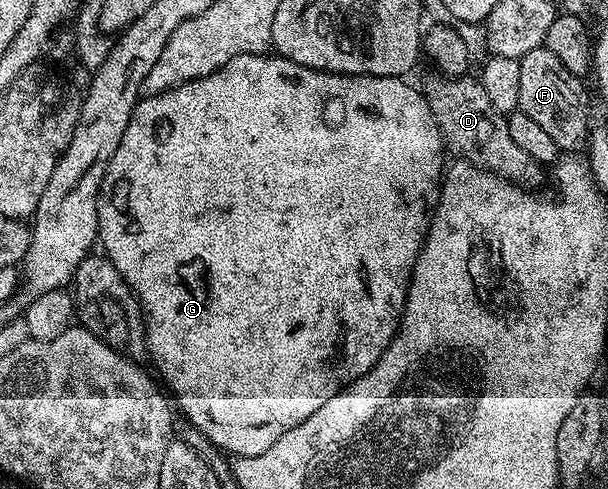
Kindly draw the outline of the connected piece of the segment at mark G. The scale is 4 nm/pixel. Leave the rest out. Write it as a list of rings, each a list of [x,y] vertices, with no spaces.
[[[259,53],[232,57],[232,61],[228,61],[212,73],[199,79],[190,79],[186,83],[178,84],[177,87],[169,87],[167,91],[147,94],[139,98],[138,104],[134,106],[134,112],[128,121],[128,129],[124,129],[124,137],[120,137],[120,145],[116,153],[112,153],[112,161],[104,173],[104,181],[100,181],[96,205],[98,243],[106,258],[110,260],[110,264],[117,269],[120,277],[124,277],[124,281],[138,298],[142,318],[146,321],[146,350],[149,358],[154,358],[155,369],[162,374],[161,382],[163,384],[166,382],[170,386],[169,394],[177,410],[179,412],[182,410],[186,414],[185,422],[189,426],[207,435],[211,443],[227,456],[259,455],[264,453],[264,449],[276,445],[276,441],[280,441],[280,437],[284,437],[288,429],[296,429],[296,425],[308,421],[308,417],[312,417],[312,413],[316,413],[316,409],[320,409],[320,405],[324,405],[328,397],[336,397],[345,387],[356,382],[368,369],[372,369],[372,365],[380,361],[384,349],[388,349],[388,345],[398,332],[402,321],[402,310],[406,304],[406,294],[410,288],[410,278],[418,255],[422,252],[426,234],[430,231],[430,220],[434,208],[438,206],[444,174],[444,162],[442,163],[444,144],[440,129],[436,125],[436,117],[421,90],[415,84],[413,87],[412,84],[406,82],[410,81],[397,75],[341,75],[335,71],[317,71],[277,53]]]

